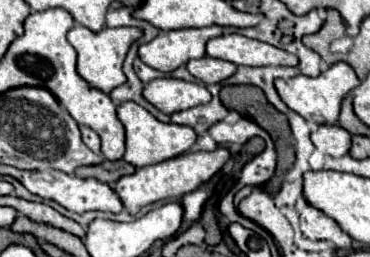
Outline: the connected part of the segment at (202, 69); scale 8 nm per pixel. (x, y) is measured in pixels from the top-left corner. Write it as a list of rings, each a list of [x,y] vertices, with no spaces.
[[[204,56],[204,58],[198,58],[198,60],[190,60],[186,64],[186,68],[188,68],[188,72],[192,76],[202,80],[204,84],[222,82],[222,80],[230,78],[236,72],[236,66],[232,62],[216,60],[216,58],[210,58],[210,56]]]

